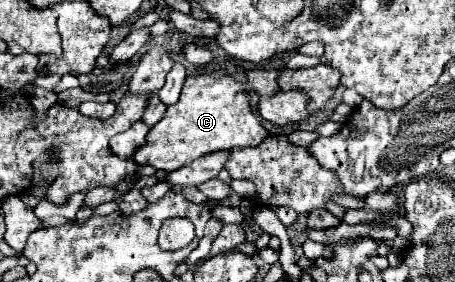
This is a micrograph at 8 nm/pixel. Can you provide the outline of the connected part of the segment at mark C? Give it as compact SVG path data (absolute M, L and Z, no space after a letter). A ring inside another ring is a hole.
M220 70L190 74L178 102L168 106L164 118L150 128L146 144L136 148L134 162L138 166L150 164L156 170L172 172L210 152L230 150L234 146L258 146L268 136L268 130L254 116L246 92L244 84Z

